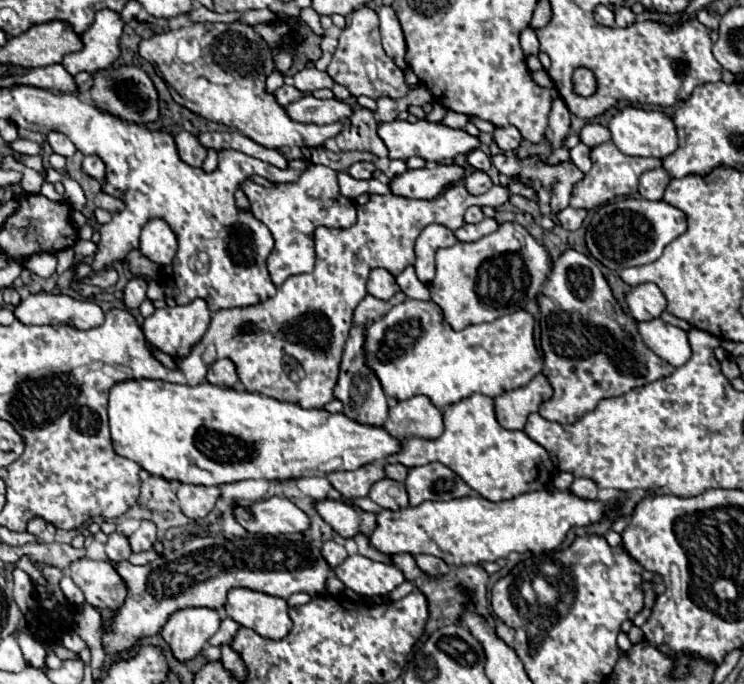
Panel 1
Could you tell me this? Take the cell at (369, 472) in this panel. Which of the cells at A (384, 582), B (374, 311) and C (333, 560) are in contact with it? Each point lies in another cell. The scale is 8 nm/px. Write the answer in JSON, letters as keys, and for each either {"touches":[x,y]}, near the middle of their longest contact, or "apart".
{"A":"apart","B":"apart","C":"apart"}

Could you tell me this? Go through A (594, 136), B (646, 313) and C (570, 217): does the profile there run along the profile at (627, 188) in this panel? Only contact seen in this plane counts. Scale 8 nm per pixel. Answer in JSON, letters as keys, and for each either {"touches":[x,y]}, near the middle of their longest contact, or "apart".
{"A":{"touches":[601,143]},"B":"apart","C":{"touches":[579,208]}}

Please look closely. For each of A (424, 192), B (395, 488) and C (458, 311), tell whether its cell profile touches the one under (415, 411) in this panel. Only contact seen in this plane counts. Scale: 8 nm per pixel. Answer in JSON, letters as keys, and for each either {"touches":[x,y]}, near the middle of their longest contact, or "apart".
{"A":"apart","B":"apart","C":"apart"}

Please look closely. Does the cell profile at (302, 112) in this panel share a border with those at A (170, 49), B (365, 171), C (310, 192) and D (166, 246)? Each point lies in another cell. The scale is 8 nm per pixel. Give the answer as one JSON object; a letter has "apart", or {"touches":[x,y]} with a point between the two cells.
{"A":{"touches":[307,123]},"B":"apart","C":"apart","D":"apart"}

